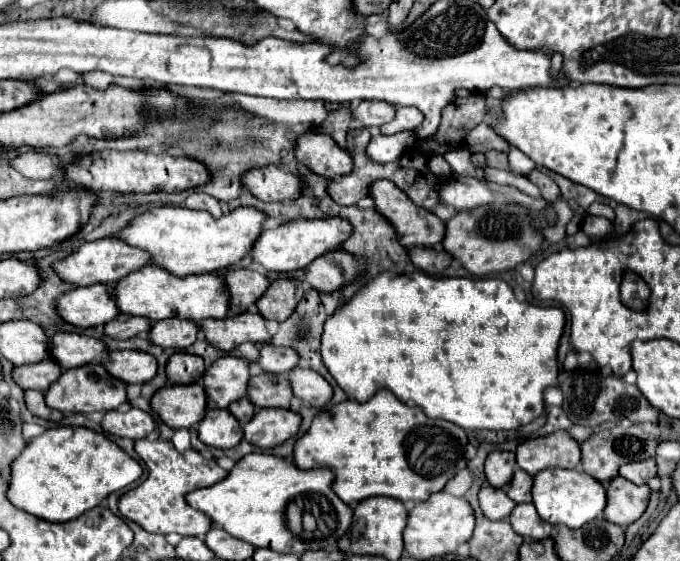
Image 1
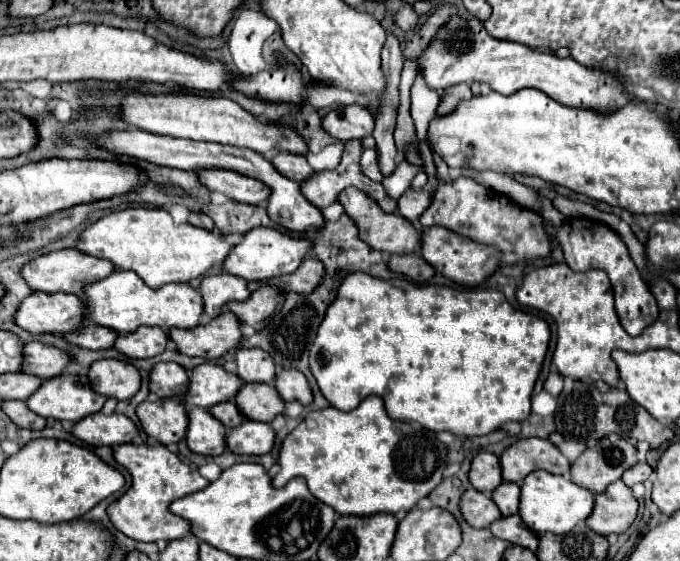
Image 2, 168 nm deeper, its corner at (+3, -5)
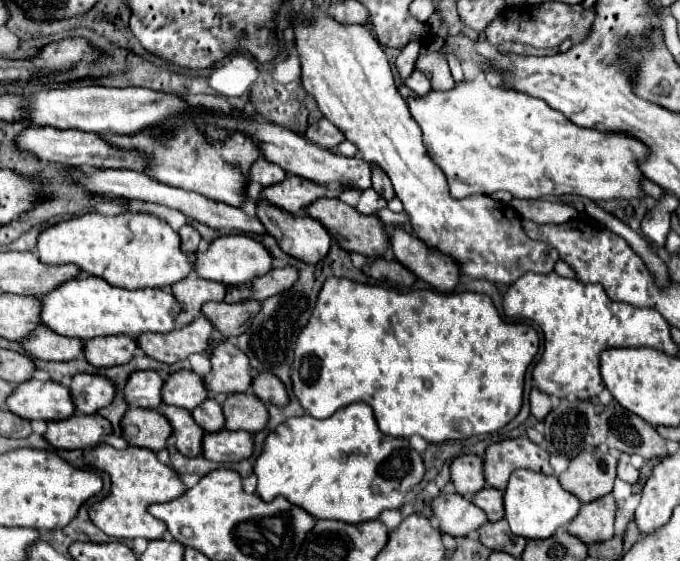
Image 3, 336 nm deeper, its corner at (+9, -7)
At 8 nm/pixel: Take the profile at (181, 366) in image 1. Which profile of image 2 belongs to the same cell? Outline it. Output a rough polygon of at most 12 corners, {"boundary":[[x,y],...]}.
{"boundary":[[156,363],[148,389],[160,399],[182,397],[188,375],[178,363]]}

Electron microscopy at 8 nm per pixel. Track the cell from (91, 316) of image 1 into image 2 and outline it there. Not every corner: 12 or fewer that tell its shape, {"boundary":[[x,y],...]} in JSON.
{"boundary":[[30,293],[12,321],[24,331],[60,333],[82,325],[82,299]]}

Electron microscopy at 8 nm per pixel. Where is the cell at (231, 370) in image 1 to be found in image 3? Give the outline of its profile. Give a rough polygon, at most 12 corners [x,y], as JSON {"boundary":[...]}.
{"boundary":[[188,369],[162,387],[166,405],[188,411],[208,399],[204,379]]}

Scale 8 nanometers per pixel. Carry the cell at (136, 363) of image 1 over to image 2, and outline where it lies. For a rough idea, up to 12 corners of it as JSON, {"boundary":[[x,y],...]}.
{"boundary":[[126,361],[90,365],[94,393],[126,401],[140,389],[140,373]]}

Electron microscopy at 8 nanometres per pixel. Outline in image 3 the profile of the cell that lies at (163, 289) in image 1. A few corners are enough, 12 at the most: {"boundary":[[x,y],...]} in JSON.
{"boundary":[[80,275],[42,295],[66,337],[168,333],[180,303]]}

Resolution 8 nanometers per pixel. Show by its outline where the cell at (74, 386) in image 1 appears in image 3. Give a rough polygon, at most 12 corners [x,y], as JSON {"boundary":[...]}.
{"boundary":[[56,381],[20,383],[6,407],[28,421],[76,413],[72,393]]}

